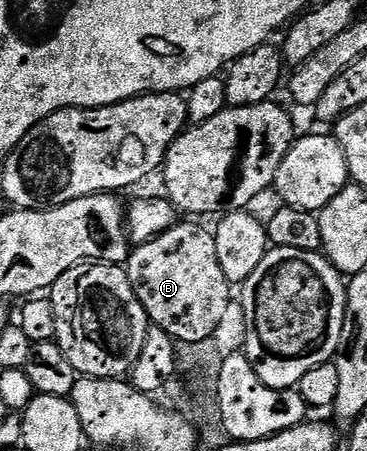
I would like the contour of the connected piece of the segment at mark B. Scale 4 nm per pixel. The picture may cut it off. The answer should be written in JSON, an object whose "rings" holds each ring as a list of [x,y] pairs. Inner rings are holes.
{"rings":[[[180,220],[158,237],[141,242],[126,263],[134,296],[148,314],[151,325],[162,328],[180,344],[207,342],[224,322],[233,287],[218,264],[216,236],[211,229]]]}

